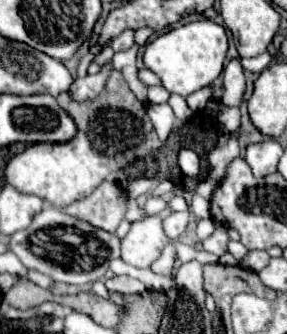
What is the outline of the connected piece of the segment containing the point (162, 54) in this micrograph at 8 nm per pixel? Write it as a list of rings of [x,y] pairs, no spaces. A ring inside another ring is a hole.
[[[202,19],[158,35],[144,51],[144,65],[160,77],[160,83],[166,91],[186,97],[216,81],[216,77],[222,73],[226,51],[228,37],[224,27],[210,19]]]

